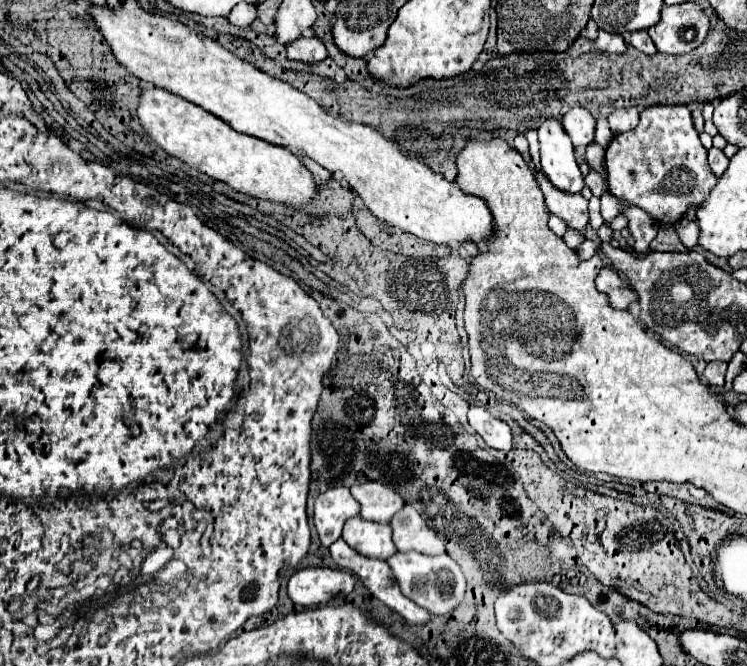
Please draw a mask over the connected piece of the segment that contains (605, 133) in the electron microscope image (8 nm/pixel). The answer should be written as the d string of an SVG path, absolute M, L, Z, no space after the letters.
M601 119L601 121L597 121L595 143L599 143L601 147L607 147L607 145L609 145L609 141L611 141L611 137L613 137L613 133L611 133L611 129L609 129L609 123L607 123L607 119Z

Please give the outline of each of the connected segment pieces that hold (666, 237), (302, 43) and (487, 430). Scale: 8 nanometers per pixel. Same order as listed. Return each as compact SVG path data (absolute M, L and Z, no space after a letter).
M659 227L657 237L651 243L653 251L687 251L687 247L681 245L681 241L677 239L675 227Z
M301 37L287 47L287 59L313 65L327 59L327 51L325 51L325 45L317 37L309 37L309 39Z
M471 407L469 409L469 423L483 437L483 441L489 447L501 449L501 451L511 449L511 429L509 429L509 425L505 421L493 417L485 409Z

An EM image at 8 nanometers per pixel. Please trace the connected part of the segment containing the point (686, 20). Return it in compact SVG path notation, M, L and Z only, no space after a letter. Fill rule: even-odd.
M691 1L683 5L663 7L661 21L647 29L657 51L667 55L689 53L691 49L695 49L705 41L707 31L709 31L709 17L697 3L691 3ZM689 27L695 29L695 39L691 43L687 43L681 35Z

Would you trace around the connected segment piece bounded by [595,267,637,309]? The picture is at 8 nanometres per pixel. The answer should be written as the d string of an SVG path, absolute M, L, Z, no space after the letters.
M607 267L601 269L601 273L595 279L595 285L601 293L605 293L609 297L611 307L629 309L629 305L633 301L637 301L637 293L631 293L627 283L617 275L615 269L607 269Z

